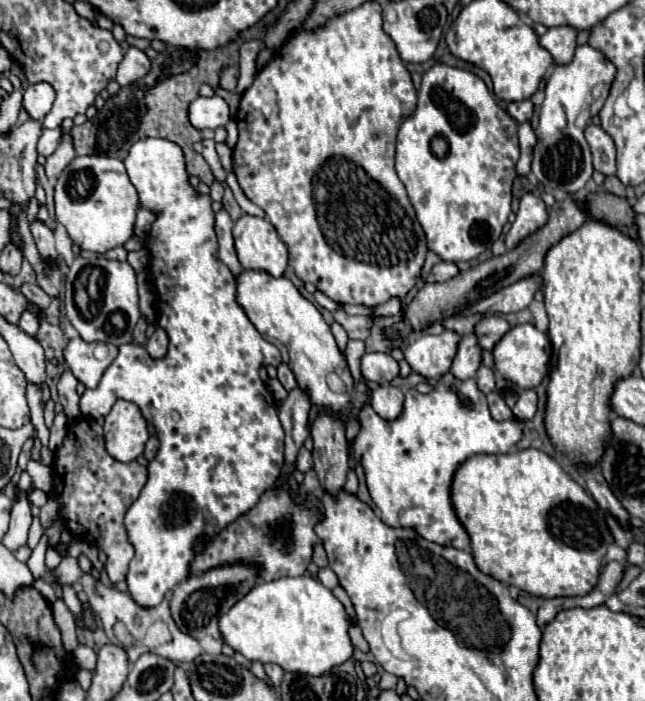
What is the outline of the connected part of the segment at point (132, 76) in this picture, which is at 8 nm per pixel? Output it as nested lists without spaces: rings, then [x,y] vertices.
[[[128,48],[122,62],[120,62],[120,66],[118,66],[116,80],[118,80],[120,86],[128,86],[128,84],[136,82],[138,78],[146,76],[148,70],[150,70],[148,56],[138,48]]]

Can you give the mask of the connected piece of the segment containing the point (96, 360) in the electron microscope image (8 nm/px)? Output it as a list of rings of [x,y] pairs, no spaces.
[[[80,336],[72,338],[64,348],[64,360],[72,374],[86,386],[96,388],[104,370],[114,362],[118,348],[106,342],[84,342]]]

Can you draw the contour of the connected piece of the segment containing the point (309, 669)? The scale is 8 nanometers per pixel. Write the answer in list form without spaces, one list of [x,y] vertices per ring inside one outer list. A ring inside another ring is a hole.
[[[304,574],[256,584],[218,620],[224,644],[250,662],[278,664],[286,672],[320,676],[352,658],[346,610],[342,602],[318,580]]]

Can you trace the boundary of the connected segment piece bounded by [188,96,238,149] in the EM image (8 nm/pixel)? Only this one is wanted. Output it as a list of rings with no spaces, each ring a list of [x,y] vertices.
[[[214,96],[214,98],[196,98],[190,104],[190,114],[188,114],[190,122],[194,128],[204,130],[204,128],[212,128],[216,130],[218,126],[225,127],[227,131],[226,144],[233,149],[238,141],[237,123],[230,119],[228,112],[228,104]]]

